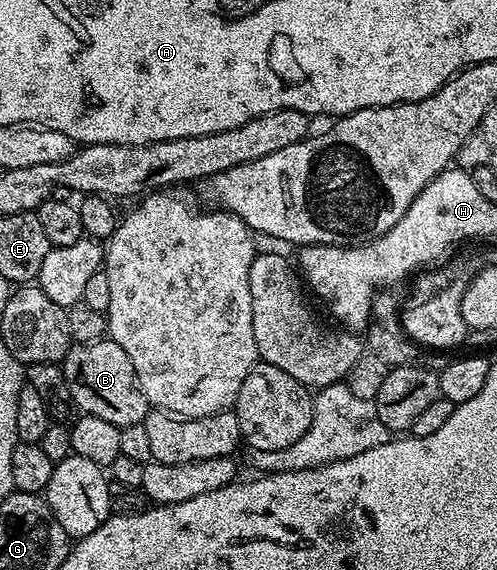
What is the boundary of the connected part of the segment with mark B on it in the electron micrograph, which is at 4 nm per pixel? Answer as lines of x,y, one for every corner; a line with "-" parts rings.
111,338
96,340
92,344
73,343
64,355
62,367
66,386
70,386
70,394
83,415
114,422
114,426
121,429
144,423
150,411
149,402
140,393
140,384
126,350

